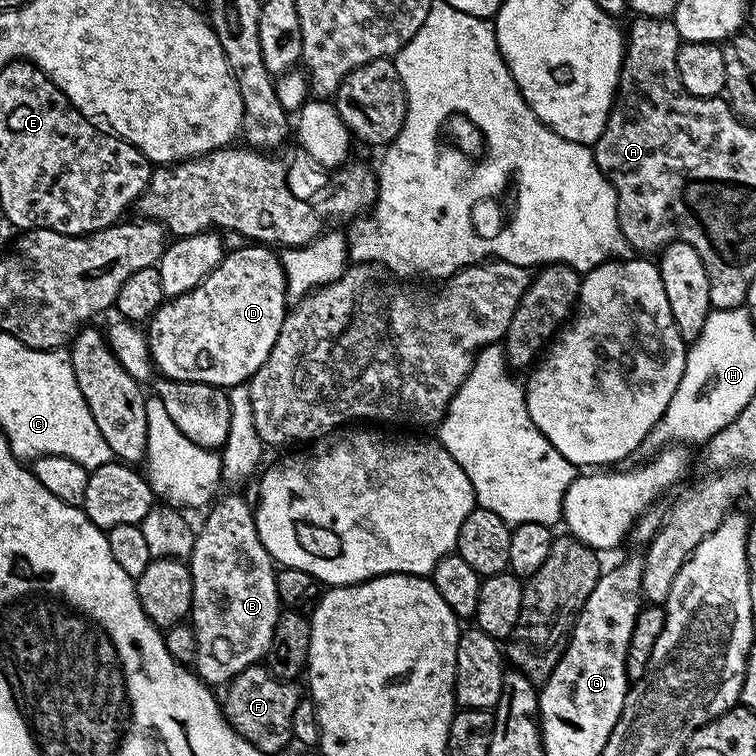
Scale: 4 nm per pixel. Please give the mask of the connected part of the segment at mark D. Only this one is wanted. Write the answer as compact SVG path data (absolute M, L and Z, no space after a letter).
M244 246L248 248L236 248L227 253L224 261L207 276L198 286L194 286L194 290L190 290L181 296L174 296L165 299L164 304L159 308L152 319L147 321L146 335L148 337L148 353L152 355L152 363L155 371L159 373L165 380L181 380L182 382L202 382L209 384L215 388L223 388L225 390L235 388L236 385L245 383L254 373L262 366L262 362L266 362L266 358L270 354L270 350L274 350L274 342L278 342L278 334L284 325L284 317L286 315L286 307L284 303L289 303L290 297L287 293L288 283L284 277L284 267L280 264L279 255L271 247L268 246Z

